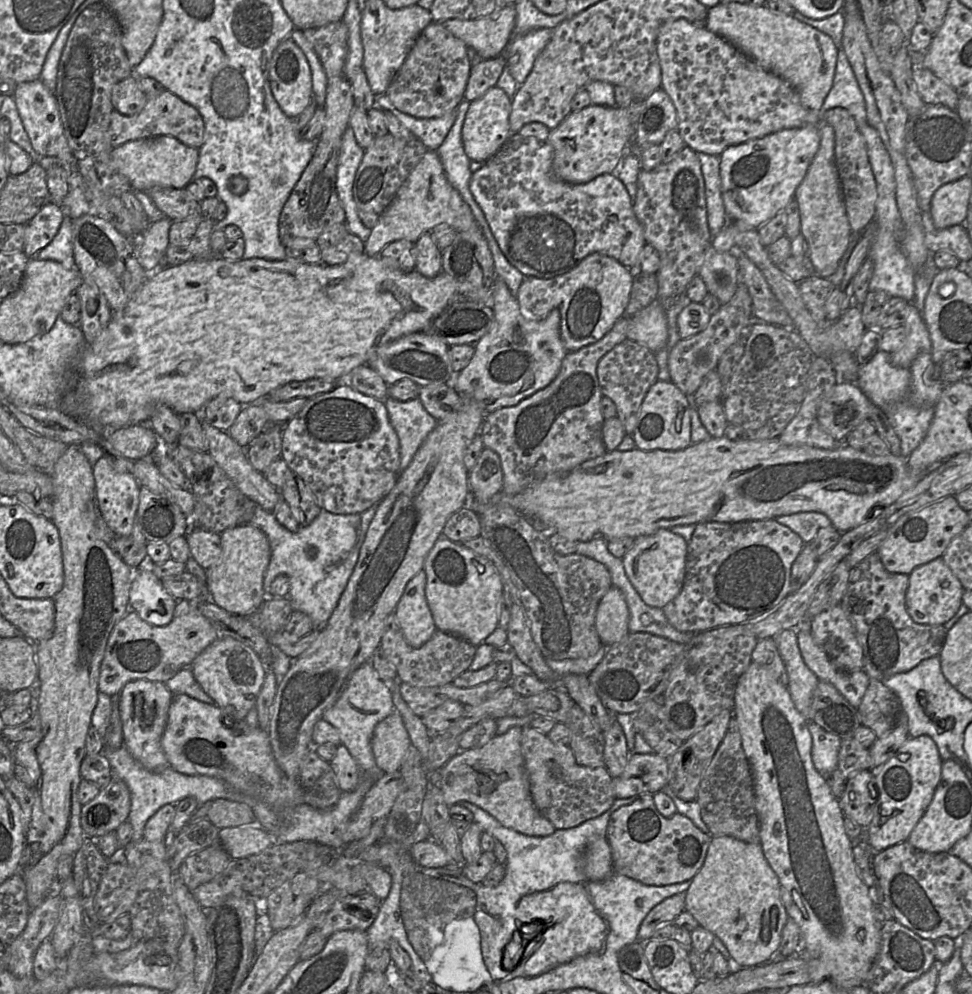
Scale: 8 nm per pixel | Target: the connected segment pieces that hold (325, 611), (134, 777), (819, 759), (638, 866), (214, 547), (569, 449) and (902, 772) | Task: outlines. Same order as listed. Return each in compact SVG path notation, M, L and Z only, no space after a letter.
M379 503L362 513L348 515L333 514L322 509L310 525L301 526L296 532L283 527L274 513L257 507L248 524L261 529L270 544L271 557L263 582L266 595L269 596L270 586L277 576L287 575L290 579L287 597L293 611L307 614L313 622L315 631L323 630L353 573L378 506Z
M124 744L117 750L104 747L103 754L111 765L112 777L116 776L123 780L130 792L131 808L127 821L131 824L133 830L131 841L142 839L146 823L161 807L167 804L177 804L186 797L195 798L199 806L215 799L227 799L244 803L253 810L257 821L270 834L277 833L282 824L286 823L286 821L280 821L276 814L262 803L232 790L219 778L206 775L184 775L171 767L160 772L150 771L131 756Z
M813 721L808 722L808 729L812 737L812 761L815 769L826 775L838 768L838 756L841 739L827 731Z
M642 793L632 804L622 806L611 814L606 839L612 852L614 872L645 885L665 886L693 879L705 861L712 837L679 812L664 817L654 804L653 795Z
M191 528L185 535L191 556L204 569L216 563L221 555L221 535L202 528Z
M623 316L598 342L576 352L568 352L562 361L558 375L545 388L523 399L515 406L503 407L486 414L481 428L482 440L486 448L492 449L500 457L503 471L501 492L507 495L519 494L551 474L568 473L583 462L608 452L602 438L605 418L601 411L603 394L597 376L597 366L602 357L627 339L630 319L631 316Z
M928 735L910 737L905 744L878 769L873 769L876 784L874 815L867 829L867 843L880 852L907 841L930 803L941 780L943 760L934 740Z

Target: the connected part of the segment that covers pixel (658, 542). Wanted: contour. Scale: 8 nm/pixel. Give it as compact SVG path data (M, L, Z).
M670 529L635 539L622 561L629 581L645 604L662 609L680 593L685 579L687 548L688 543Z

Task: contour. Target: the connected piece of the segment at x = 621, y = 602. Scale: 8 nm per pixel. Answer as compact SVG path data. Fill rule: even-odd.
M612 586L599 602L595 626L602 645L620 642L628 633L629 610L622 592Z

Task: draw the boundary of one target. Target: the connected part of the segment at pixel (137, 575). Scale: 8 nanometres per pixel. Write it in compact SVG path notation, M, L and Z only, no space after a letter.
M144 565L134 571L129 605L142 620L154 626L168 625L178 601L165 590L161 579L149 566Z

